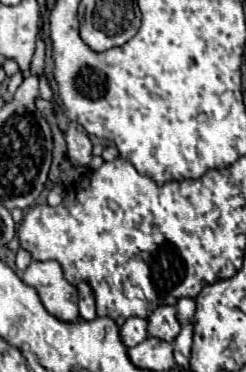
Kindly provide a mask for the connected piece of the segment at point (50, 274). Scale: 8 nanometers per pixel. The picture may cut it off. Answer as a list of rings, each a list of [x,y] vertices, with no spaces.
[[[32,261],[22,273],[20,279],[34,287],[42,299],[42,305],[50,315],[60,321],[72,323],[78,321],[78,293],[74,285],[70,285],[64,275],[62,267],[56,261]]]

